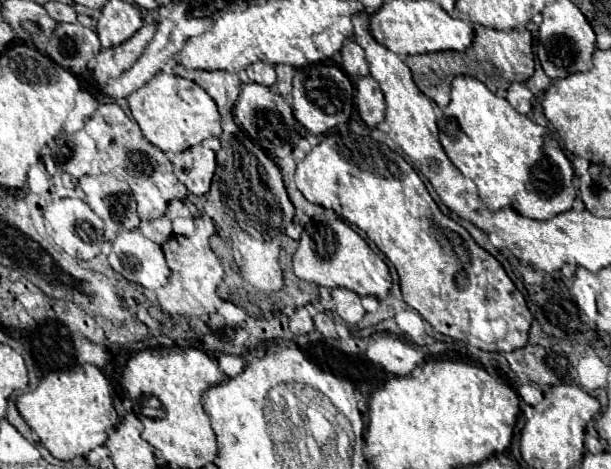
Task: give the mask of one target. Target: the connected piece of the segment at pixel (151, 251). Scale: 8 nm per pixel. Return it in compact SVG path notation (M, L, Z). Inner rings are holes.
M138 230L120 232L114 238L108 262L126 280L148 290L158 290L170 280L170 268L166 268L162 248Z

